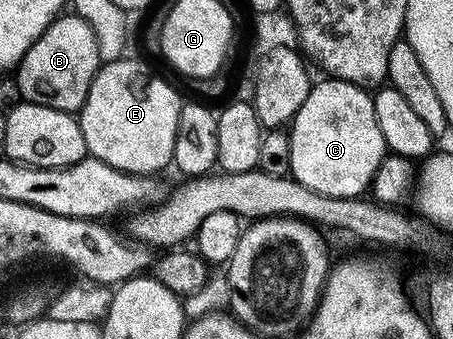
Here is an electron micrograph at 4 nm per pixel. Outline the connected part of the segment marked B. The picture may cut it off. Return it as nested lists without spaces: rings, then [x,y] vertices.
[[[63,16],[55,20],[52,28],[48,28],[48,32],[34,45],[32,52],[28,54],[16,71],[16,81],[21,101],[55,109],[56,112],[73,116],[80,115],[92,90],[93,81],[96,80],[99,70],[104,65],[102,50],[98,47],[98,42],[100,43],[99,35],[94,33],[90,23],[85,22],[83,18]]]

